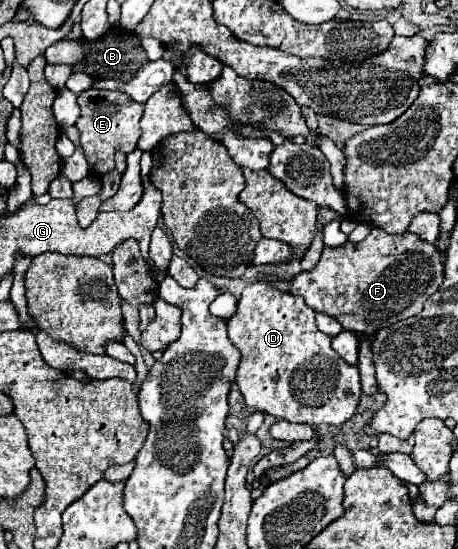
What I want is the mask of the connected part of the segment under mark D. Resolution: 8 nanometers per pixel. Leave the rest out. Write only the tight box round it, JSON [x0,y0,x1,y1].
[227,282,362,426]

